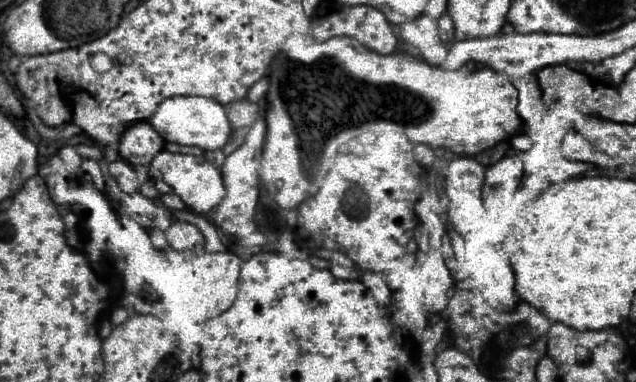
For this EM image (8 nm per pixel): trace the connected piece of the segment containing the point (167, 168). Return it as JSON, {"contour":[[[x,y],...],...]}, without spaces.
{"contour":[[[163,150],[159,152],[159,156],[155,156],[151,164],[151,174],[155,178],[161,178],[171,188],[171,192],[177,194],[185,202],[185,206],[197,214],[205,214],[213,210],[215,206],[219,206],[219,200],[223,200],[225,196],[225,184],[223,184],[221,170],[201,156],[173,154],[173,152]]]}

